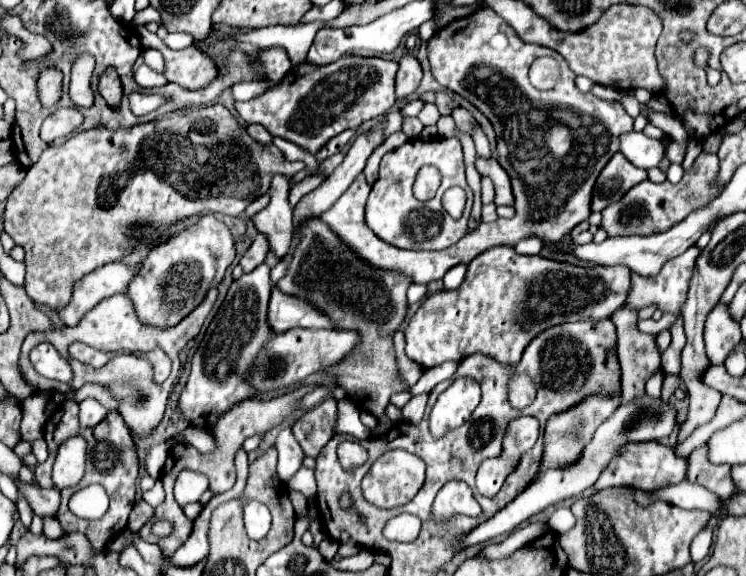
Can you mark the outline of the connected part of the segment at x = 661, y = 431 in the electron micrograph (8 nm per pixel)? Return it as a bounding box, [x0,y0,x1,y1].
[464,394,678,546]

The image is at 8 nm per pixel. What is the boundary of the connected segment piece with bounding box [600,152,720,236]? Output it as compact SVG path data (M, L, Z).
M702 152L694 162L694 172L686 172L678 184L672 184L668 180L662 184L644 180L634 188L630 188L618 202L612 202L608 208L602 210L600 228L606 230L608 236L628 236L628 234L648 236L664 232L674 224L678 224L680 220L684 220L690 212L706 206L712 198L720 194L720 190L712 186L716 172L718 172L718 156Z

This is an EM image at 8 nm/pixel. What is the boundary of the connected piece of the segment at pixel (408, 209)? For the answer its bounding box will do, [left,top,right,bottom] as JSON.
[368,136,472,250]

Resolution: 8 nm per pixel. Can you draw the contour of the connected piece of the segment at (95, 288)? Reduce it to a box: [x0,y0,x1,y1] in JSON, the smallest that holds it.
[58,262,136,326]

